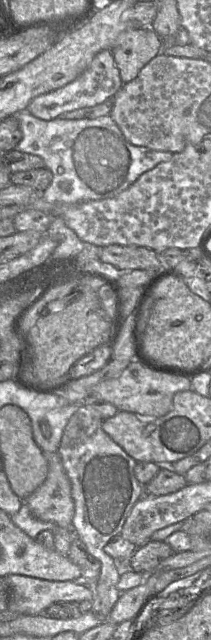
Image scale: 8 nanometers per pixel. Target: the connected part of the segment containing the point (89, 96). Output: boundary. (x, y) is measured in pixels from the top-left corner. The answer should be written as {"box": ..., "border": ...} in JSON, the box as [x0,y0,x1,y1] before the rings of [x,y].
{"box":[27,50,122,120],"border":[[[103,50],[93,58],[77,79],[59,89],[37,96],[29,103],[27,110],[39,119],[53,120],[64,112],[96,106],[113,98],[122,85],[120,71],[115,64],[112,52]]]}

